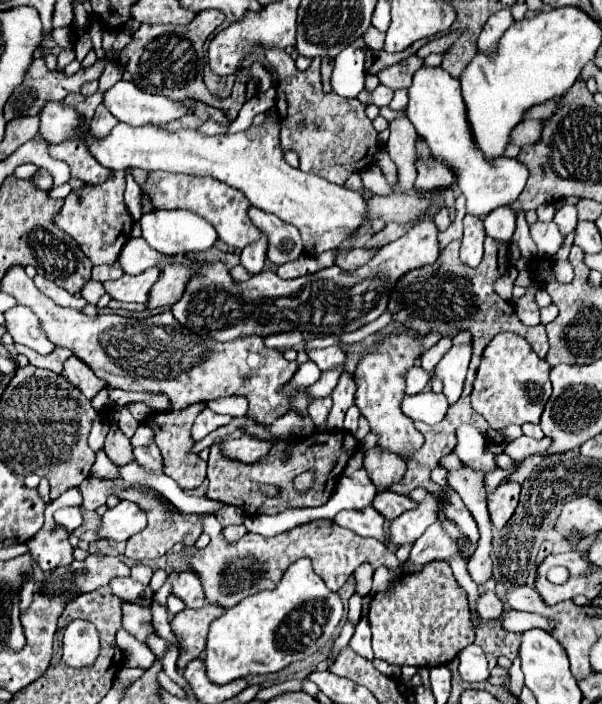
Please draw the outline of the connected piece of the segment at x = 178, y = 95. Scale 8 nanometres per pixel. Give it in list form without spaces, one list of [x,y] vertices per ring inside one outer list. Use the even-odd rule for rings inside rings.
[[[207,9],[195,15],[195,19],[189,25],[141,25],[139,31],[133,35],[131,43],[119,53],[117,63],[131,73],[133,83],[143,89],[145,93],[163,95],[169,99],[195,99],[219,109],[225,109],[229,119],[233,121],[241,109],[241,105],[257,95],[257,85],[251,81],[249,71],[239,71],[235,79],[235,87],[231,97],[217,99],[213,97],[207,87],[201,81],[201,49],[203,41],[219,27],[223,21],[223,13],[217,9]]]

